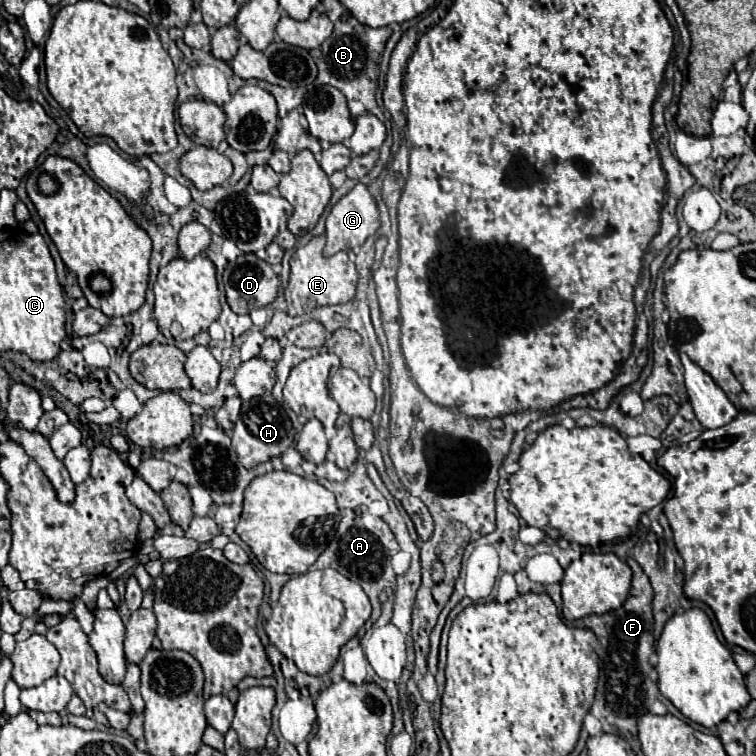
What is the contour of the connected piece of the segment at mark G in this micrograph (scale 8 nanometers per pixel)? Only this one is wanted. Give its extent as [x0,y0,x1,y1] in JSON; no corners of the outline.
[323,184,379,256]

